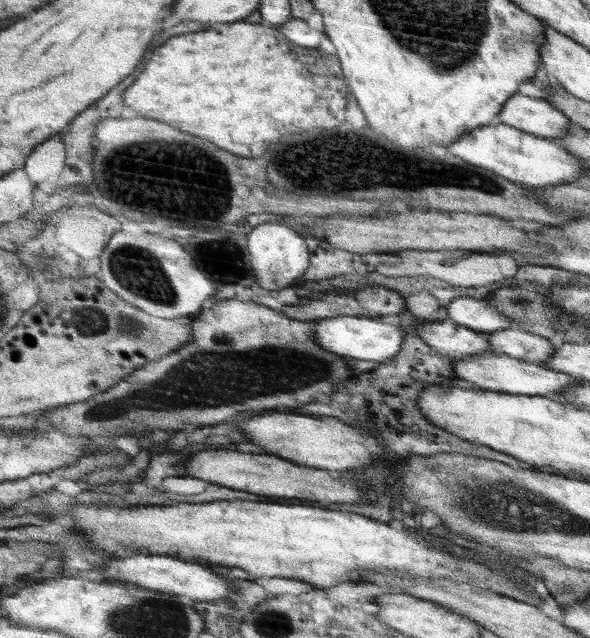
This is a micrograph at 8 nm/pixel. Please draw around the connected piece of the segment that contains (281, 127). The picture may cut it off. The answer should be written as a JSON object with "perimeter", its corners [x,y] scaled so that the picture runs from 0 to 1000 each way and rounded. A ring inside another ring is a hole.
{"perimeter":[[[403,31],[390,36],[371,36],[358,39],[351,47],[339,52],[319,52],[300,55],[286,60],[280,69],[273,69],[266,77],[266,85],[259,85],[256,94],[249,94],[249,103],[242,110],[242,119],[236,119],[219,138],[208,144],[208,161],[217,169],[231,172],[239,183],[259,185],[259,188],[276,188],[290,197],[303,197],[303,204],[320,207],[327,213],[341,213],[358,219],[361,226],[371,226],[371,232],[410,245],[446,245],[449,235],[456,232],[456,223],[473,223],[480,213],[493,213],[493,210],[514,210],[524,207],[527,201],[568,201],[575,194],[585,191],[585,166],[592,160],[592,138],[581,125],[581,113],[575,103],[575,94],[561,85],[551,85],[541,74],[520,75],[507,72],[485,60],[476,49],[466,45],[456,34],[442,34],[436,38],[422,36],[415,31]]]}

